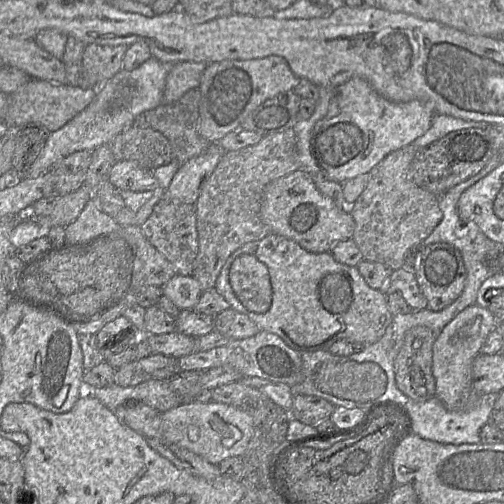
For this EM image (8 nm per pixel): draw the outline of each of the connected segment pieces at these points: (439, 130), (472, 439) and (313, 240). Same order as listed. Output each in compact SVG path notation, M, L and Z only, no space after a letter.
M435 114L429 130L414 140L410 145L415 146L417 149L422 149L451 132L465 128L484 129L487 125L490 125L490 123L485 121L464 120L444 114Z
M436 397L425 402L409 399L404 405L412 420L413 433L422 439L454 445L478 444L481 443L481 428L491 419L493 397L492 399L480 398L471 407L464 410L449 410Z
M298 169L270 184L264 190L260 217L270 233L295 241L311 253L331 252L338 242L352 239L355 222L348 210L337 207L317 189L314 178Z

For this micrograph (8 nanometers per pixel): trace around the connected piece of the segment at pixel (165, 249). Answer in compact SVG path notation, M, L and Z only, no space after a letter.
M162 198L140 229L146 239L173 265L176 274L192 276L199 249L195 204L173 202Z

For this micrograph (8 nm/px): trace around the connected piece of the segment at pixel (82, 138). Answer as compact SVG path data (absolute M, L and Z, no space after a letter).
M151 57L132 70L121 69L115 76L105 81L97 88L94 100L83 111L60 129L49 133L26 178L35 178L49 171L56 162L76 151L93 151L99 146L110 144L138 115L162 103L166 76L172 65Z

